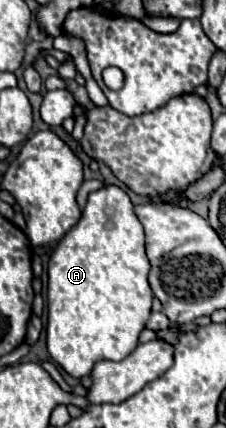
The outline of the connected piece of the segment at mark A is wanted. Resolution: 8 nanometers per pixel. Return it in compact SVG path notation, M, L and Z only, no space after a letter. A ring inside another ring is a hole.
M107 184L101 190L91 192L81 220L59 240L49 260L47 350L67 374L73 378L87 378L95 362L119 362L135 350L137 338L151 314L153 292L147 276L149 260L145 256L145 234L127 192L115 184Z

